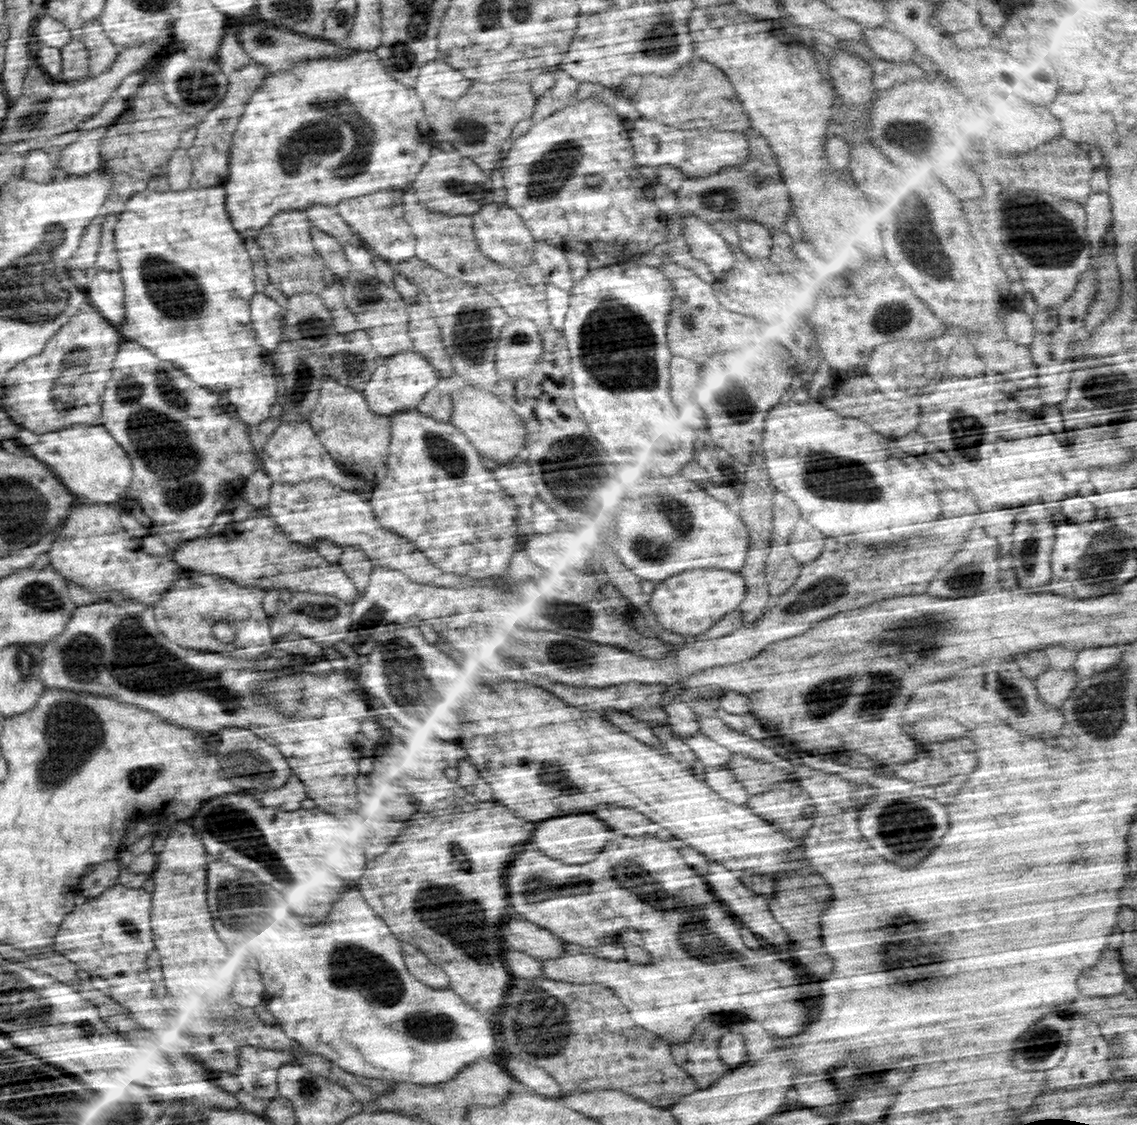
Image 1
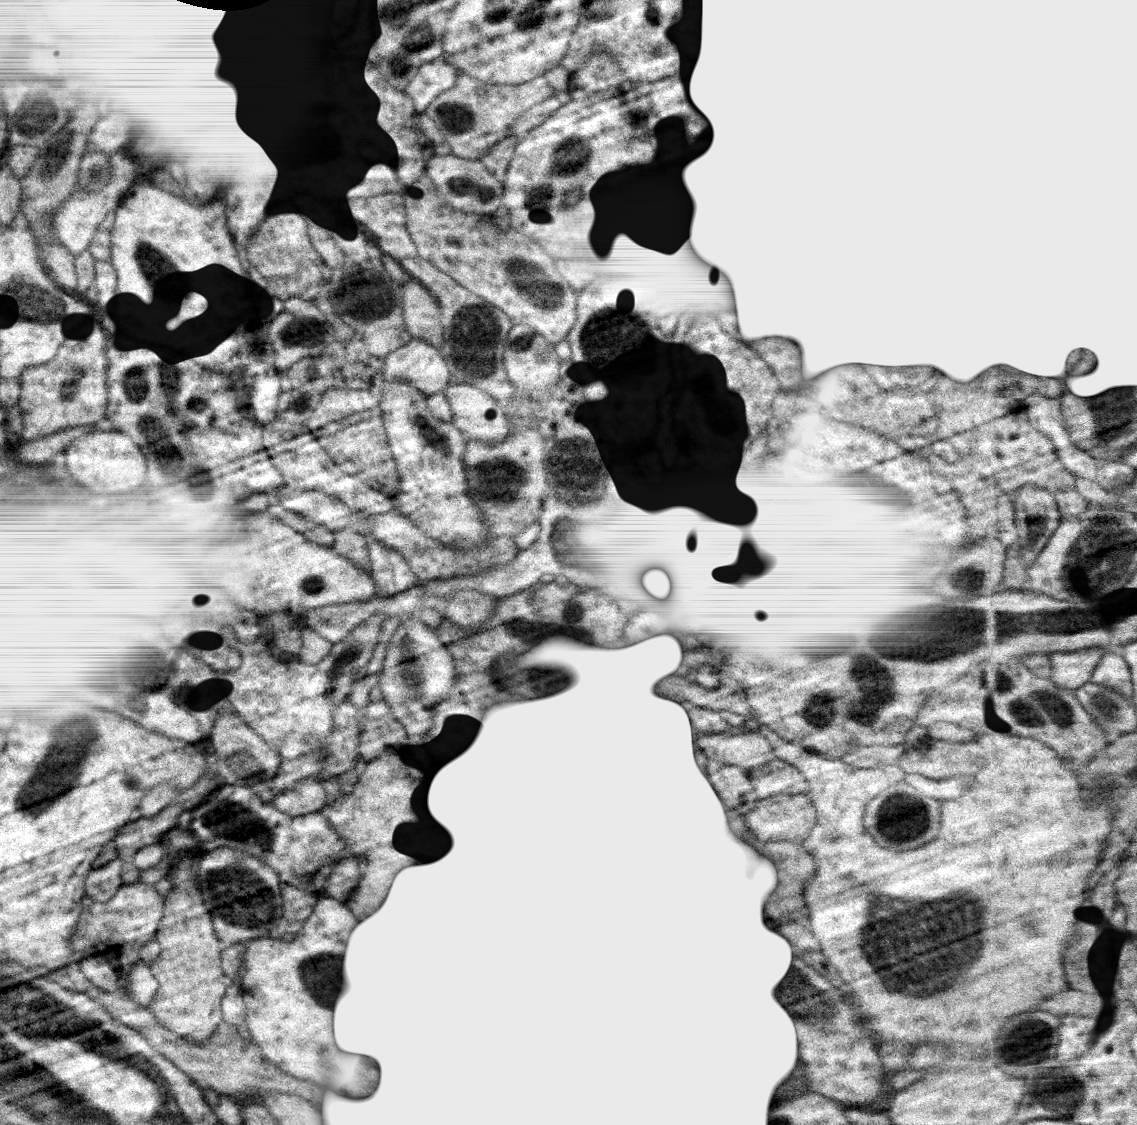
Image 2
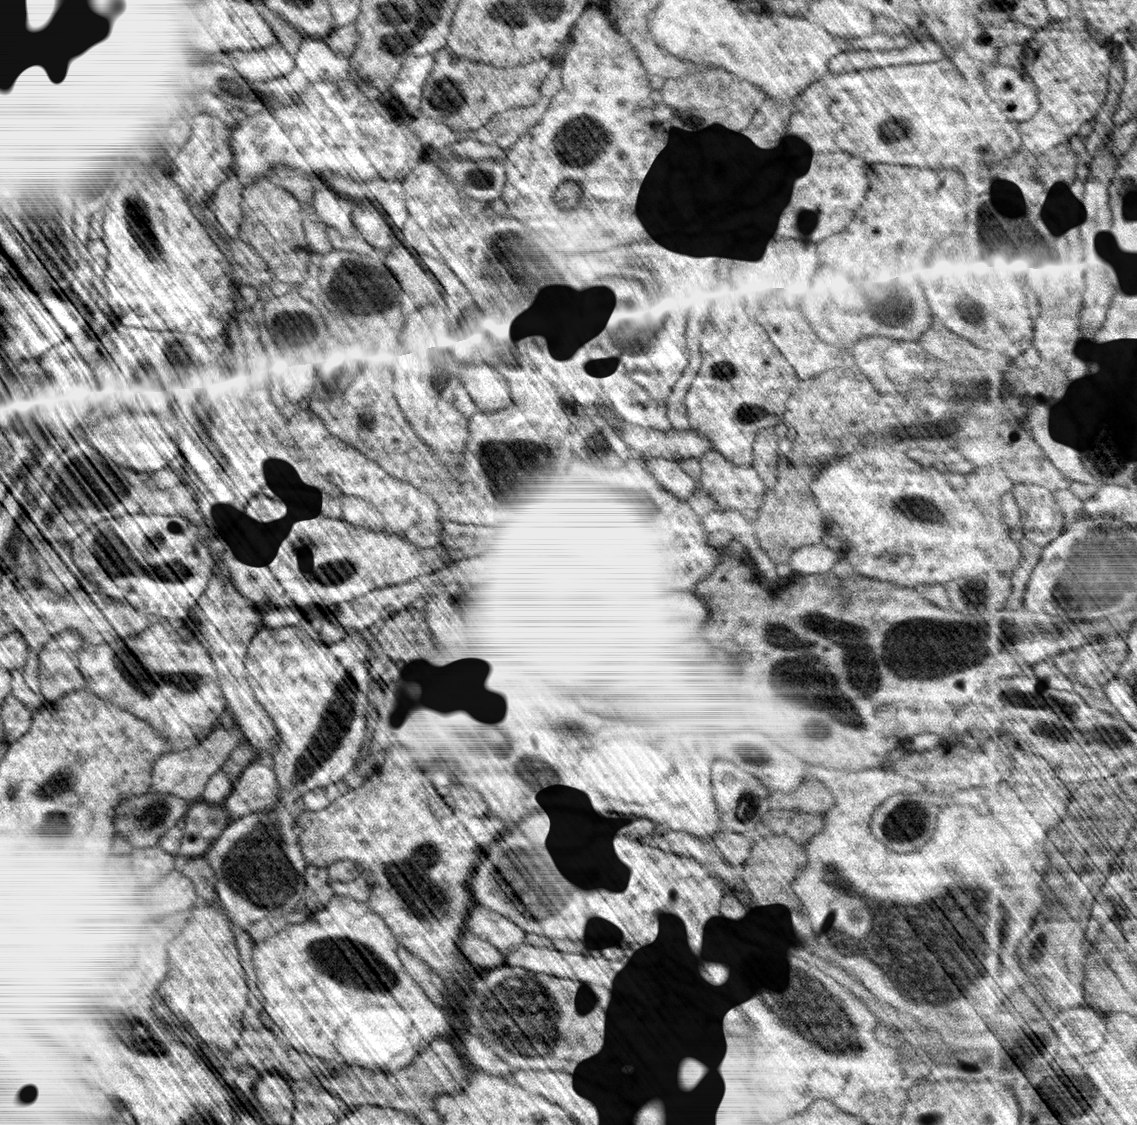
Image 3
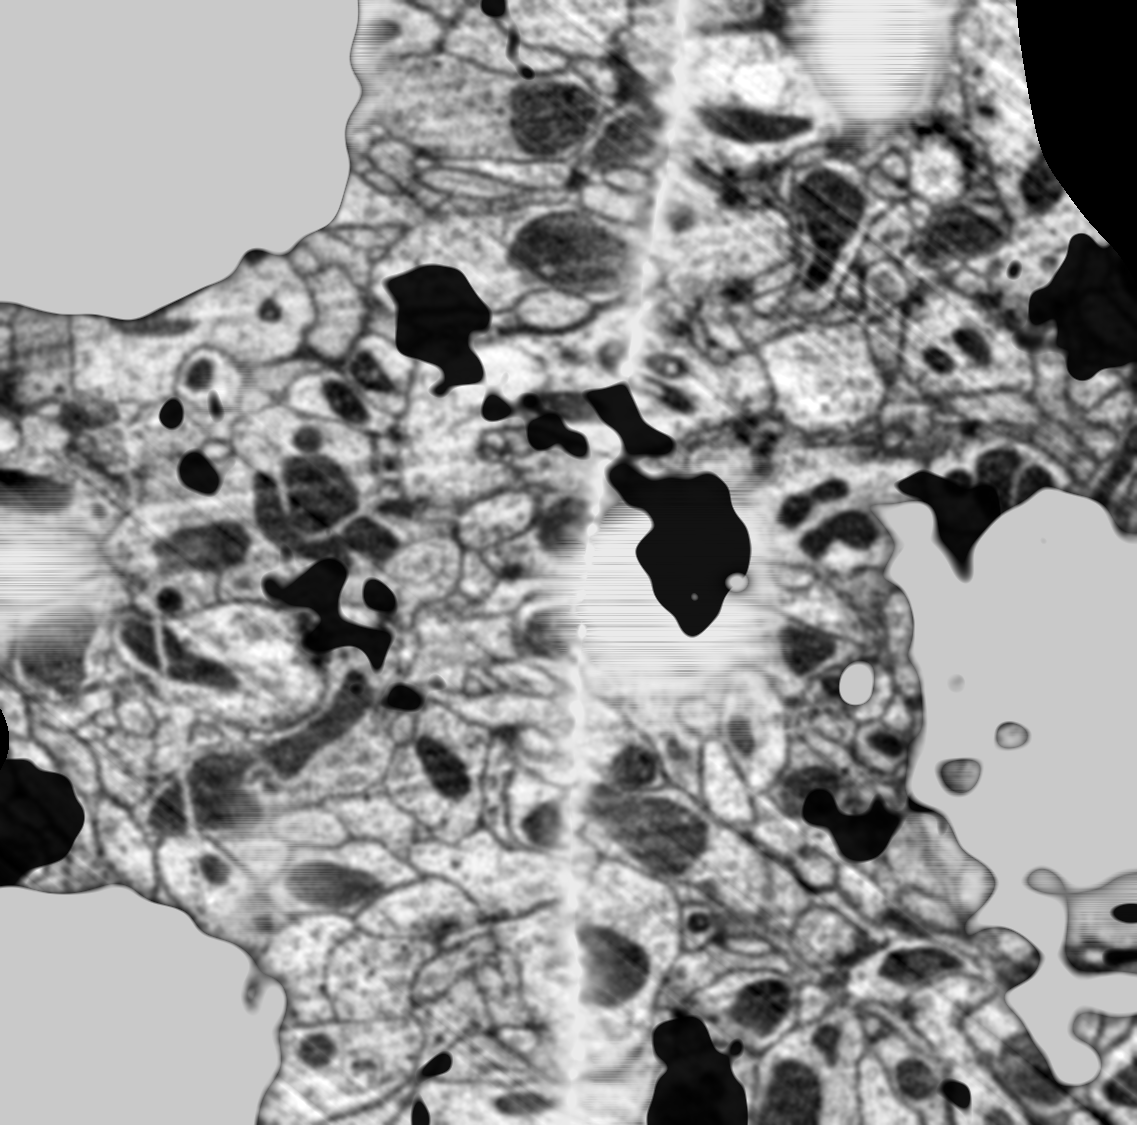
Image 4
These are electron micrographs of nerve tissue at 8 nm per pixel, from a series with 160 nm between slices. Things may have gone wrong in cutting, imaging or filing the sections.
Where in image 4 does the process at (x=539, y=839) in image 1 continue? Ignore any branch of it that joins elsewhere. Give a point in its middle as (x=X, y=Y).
(x=551, y=309)

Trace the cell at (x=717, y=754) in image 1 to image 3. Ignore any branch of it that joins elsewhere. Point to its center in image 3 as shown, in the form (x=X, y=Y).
(x=779, y=772)

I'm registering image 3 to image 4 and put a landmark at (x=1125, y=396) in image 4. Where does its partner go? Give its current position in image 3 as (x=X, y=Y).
(x=5, y=622)

